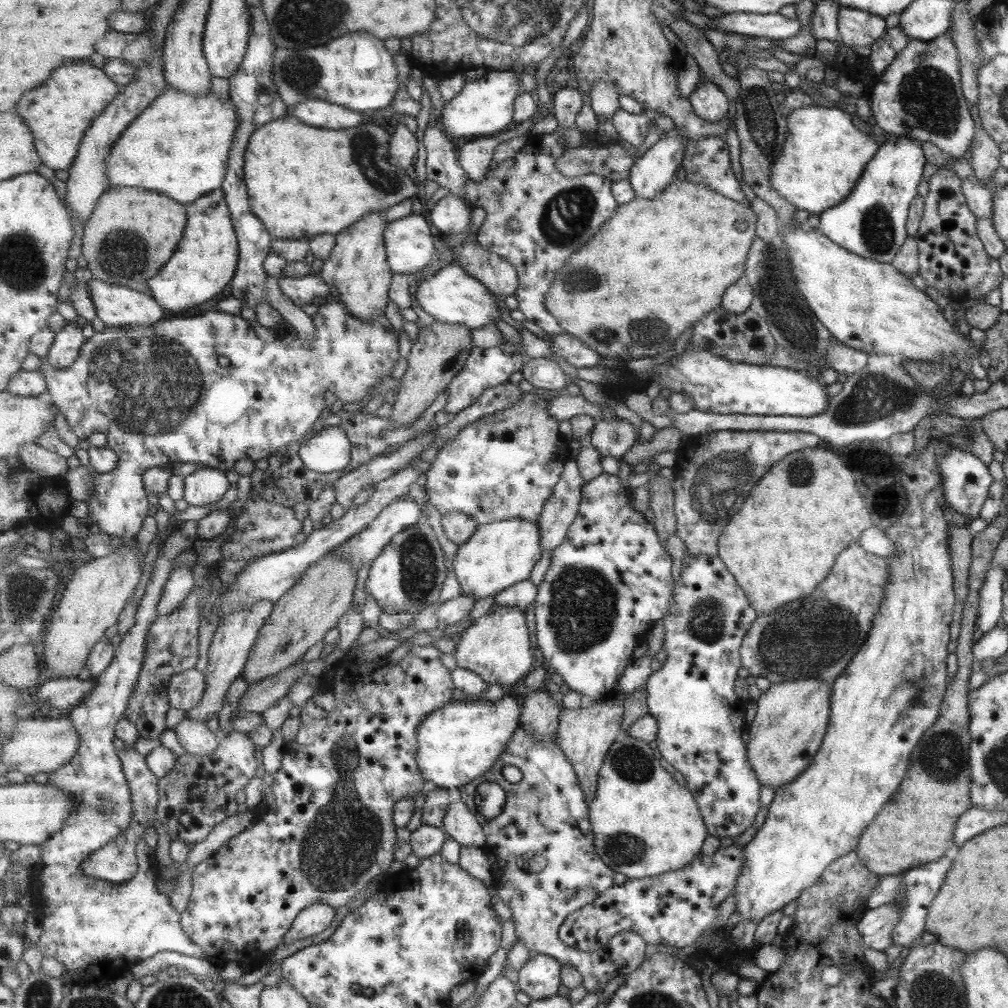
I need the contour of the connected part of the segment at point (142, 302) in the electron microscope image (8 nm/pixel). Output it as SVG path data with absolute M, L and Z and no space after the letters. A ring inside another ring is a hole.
M91 278L90 295L98 318L108 327L155 324L167 312L151 294Z

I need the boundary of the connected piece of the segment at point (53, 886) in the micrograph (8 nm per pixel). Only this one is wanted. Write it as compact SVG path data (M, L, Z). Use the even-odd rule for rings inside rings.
M195 520L185 521L171 532L165 554L157 559L157 565L155 565L150 582L146 586L146 593L138 606L136 624L119 643L111 666L103 674L97 676L93 693L81 705L71 709L69 713L69 717L76 724L79 739L81 739L76 756L68 765L48 773L47 782L64 790L74 803L72 804L72 813L68 821L65 821L64 828L41 845L41 861L35 864L31 870L30 882L33 882L33 886L31 886L33 898L35 898L37 906L41 908L41 912L36 912L35 916L43 928L37 944L45 957L56 958L62 962L66 966L68 974L76 974L75 976L78 977L76 982L86 986L93 985L102 979L111 981L119 978L124 972L129 971L133 964L139 964L159 952L165 952L165 950L178 952L185 956L204 958L204 950L196 942L193 942L193 939L189 938L189 935L184 931L184 927L180 923L182 916L173 908L171 898L161 894L159 886L156 885L161 867L157 864L154 850L145 837L141 837L137 845L140 872L136 878L133 878L133 881L109 883L104 879L97 879L85 874L83 867L84 862L93 853L122 837L132 827L134 815L132 790L124 773L124 763L120 759L119 751L115 748L116 730L119 728L120 720L124 718L124 712L128 709L130 698L136 689L144 666L149 628L159 618L157 606L161 602L161 594L165 592L165 584L169 582L169 575L172 573L171 564L177 554L189 548L192 549L196 538L197 521Z

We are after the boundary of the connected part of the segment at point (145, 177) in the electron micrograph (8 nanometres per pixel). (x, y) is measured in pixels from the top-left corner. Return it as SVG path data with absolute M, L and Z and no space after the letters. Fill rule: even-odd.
M168 85L166 91L156 98L141 117L128 126L128 130L121 134L121 138L113 146L113 150L106 158L109 185L139 186L147 190L157 190L185 206L195 202L207 193L222 188L229 170L229 155L237 138L237 128L239 128L239 115L229 94L225 94L224 99L219 99L217 92L198 96L198 94L185 94Z

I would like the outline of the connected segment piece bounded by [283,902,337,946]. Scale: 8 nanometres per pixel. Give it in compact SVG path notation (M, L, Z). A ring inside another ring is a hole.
M323 902L308 906L296 916L296 921L285 935L283 944L289 946L297 940L305 940L309 936L321 934L323 930L327 930L333 924L335 914L337 914L335 910L336 907Z

